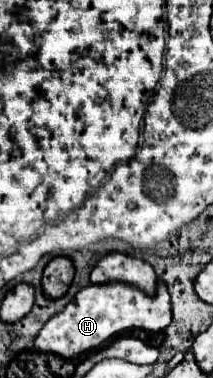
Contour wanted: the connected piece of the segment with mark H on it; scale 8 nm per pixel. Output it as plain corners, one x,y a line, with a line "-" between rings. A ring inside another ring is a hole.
158,281
156,295
150,297
136,287
126,283
102,283
88,285
80,293
76,293
76,303
66,305
64,311
54,315
42,327
42,333
34,339
34,349
38,353
56,353
60,357
72,359
84,351
100,347
112,335
122,333
126,329
146,329
146,331
162,331
172,321
172,305
170,293
164,281

